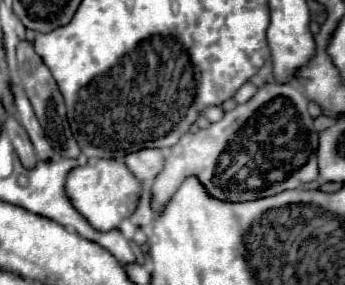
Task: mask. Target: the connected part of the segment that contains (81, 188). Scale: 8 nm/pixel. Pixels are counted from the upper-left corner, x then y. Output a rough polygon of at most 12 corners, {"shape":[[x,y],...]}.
{"shape":[[113,159],[67,177],[73,207],[99,231],[137,209],[141,181]]}

